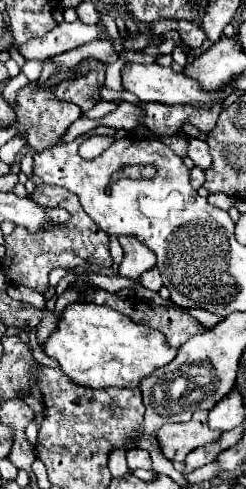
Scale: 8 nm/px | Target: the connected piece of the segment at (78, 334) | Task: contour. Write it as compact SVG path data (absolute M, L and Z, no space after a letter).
M75 302L61 312L57 328L45 342L43 352L59 362L59 368L71 382L87 388L137 388L153 368L167 366L177 356L177 350L167 346L165 336L157 334L157 330L149 330L137 322L133 324L131 318L113 308L91 302Z

